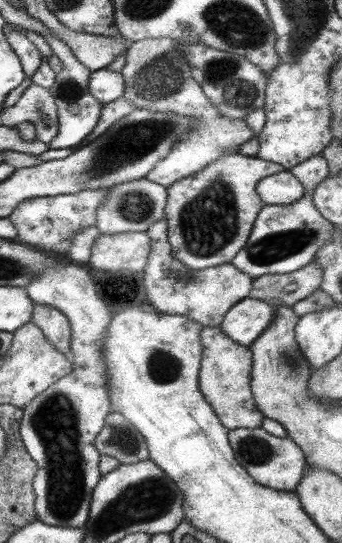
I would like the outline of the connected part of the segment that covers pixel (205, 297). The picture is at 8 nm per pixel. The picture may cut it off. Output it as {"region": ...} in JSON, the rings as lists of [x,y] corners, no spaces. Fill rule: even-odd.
{"region":[[[164,218],[150,225],[145,231],[150,238],[150,253],[142,276],[146,300],[157,312],[184,316],[202,327],[218,327],[233,304],[249,296],[252,278],[234,268],[231,263],[192,270],[172,258]]]}

